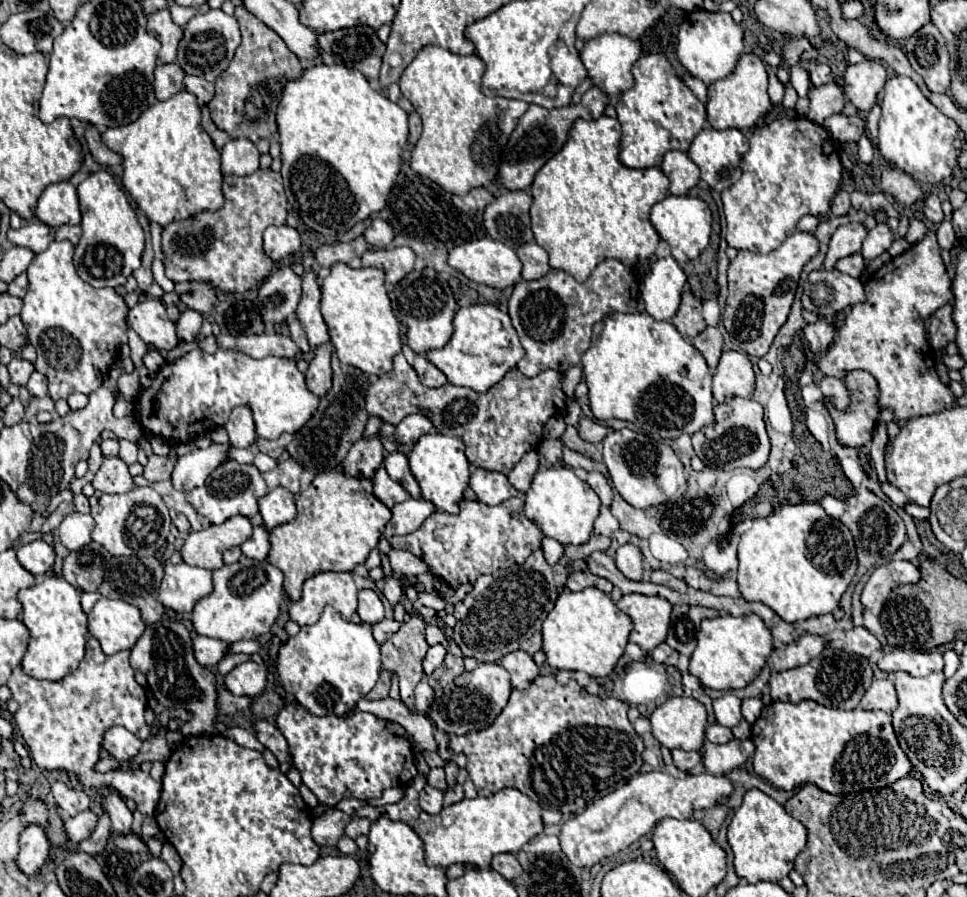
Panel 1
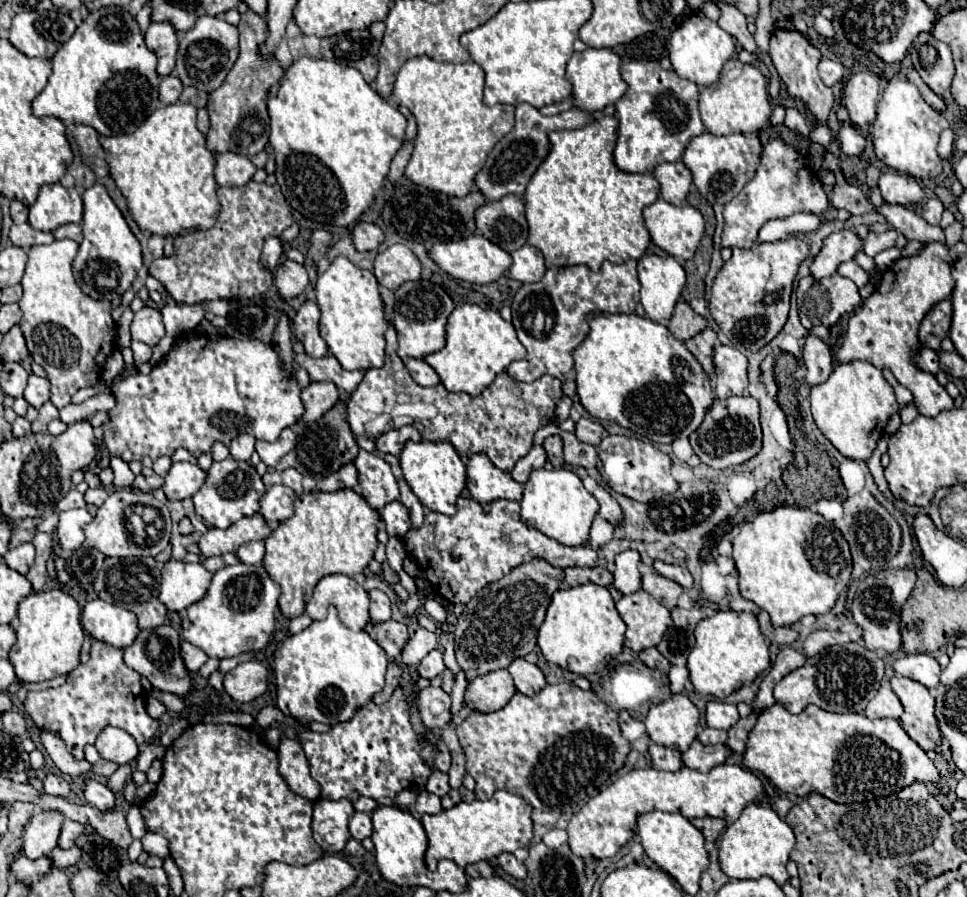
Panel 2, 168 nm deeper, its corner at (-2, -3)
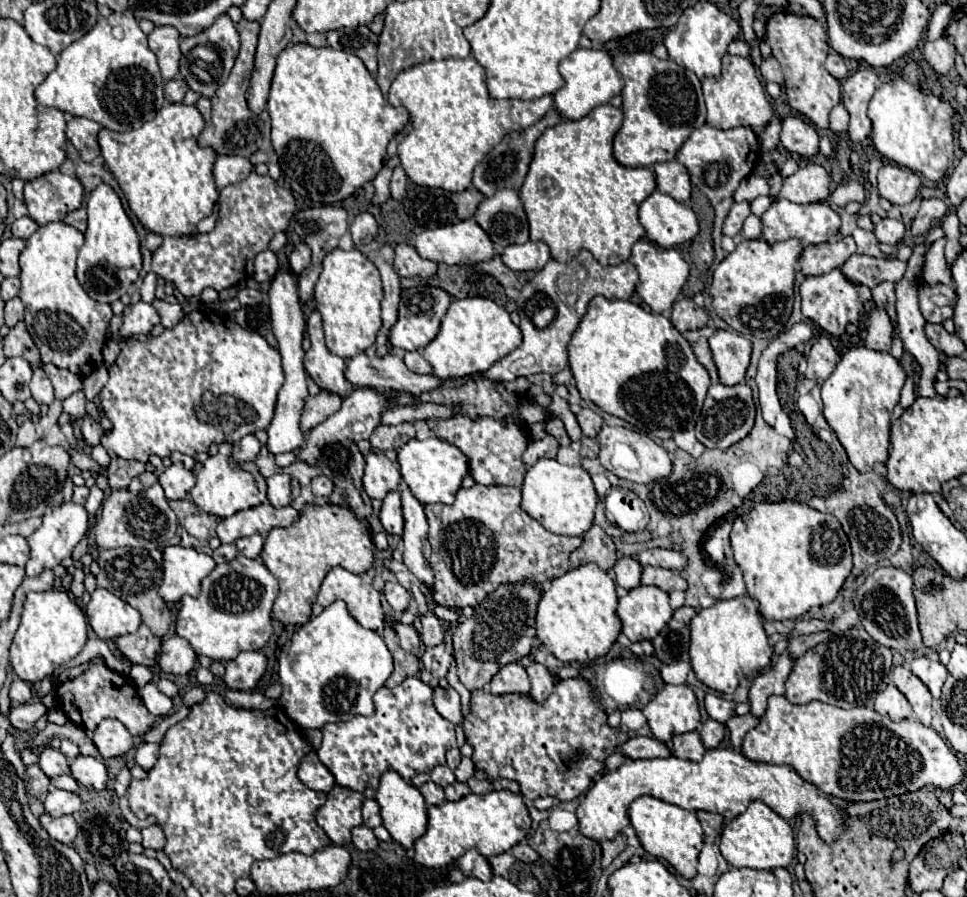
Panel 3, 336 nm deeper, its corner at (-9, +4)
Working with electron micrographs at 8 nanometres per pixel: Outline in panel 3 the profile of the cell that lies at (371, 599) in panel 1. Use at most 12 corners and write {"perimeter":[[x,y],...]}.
{"perimeter":[[385,583],[385,597],[395,613],[403,613],[411,593],[399,583]]}

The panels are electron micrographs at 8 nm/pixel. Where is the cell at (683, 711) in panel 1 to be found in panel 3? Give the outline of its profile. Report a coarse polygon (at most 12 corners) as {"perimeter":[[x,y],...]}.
{"perimeter":[[665,685],[641,711],[659,741],[695,731],[697,699]]}

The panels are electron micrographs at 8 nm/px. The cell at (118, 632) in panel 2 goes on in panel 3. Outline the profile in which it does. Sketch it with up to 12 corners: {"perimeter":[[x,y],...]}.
{"perimeter":[[101,587],[85,613],[103,641],[135,633],[137,609]]}

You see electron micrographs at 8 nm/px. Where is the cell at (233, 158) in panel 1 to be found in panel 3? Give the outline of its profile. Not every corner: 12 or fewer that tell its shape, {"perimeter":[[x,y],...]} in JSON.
{"perimeter":[[217,157],[217,189],[243,181],[251,173],[249,159]]}

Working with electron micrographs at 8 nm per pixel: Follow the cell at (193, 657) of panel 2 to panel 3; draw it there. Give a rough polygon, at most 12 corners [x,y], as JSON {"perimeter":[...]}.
{"perimeter":[[183,637],[163,639],[155,665],[185,675],[197,657]]}

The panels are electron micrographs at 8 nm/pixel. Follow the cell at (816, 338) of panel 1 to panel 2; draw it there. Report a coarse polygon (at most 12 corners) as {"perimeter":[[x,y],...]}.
{"perimeter":[[808,334],[802,354],[806,382],[824,384],[834,370],[831,348]]}

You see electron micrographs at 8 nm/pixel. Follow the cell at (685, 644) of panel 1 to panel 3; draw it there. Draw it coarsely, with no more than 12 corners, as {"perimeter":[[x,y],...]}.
{"perimeter":[[693,607],[675,609],[651,641],[661,663],[689,661]]}

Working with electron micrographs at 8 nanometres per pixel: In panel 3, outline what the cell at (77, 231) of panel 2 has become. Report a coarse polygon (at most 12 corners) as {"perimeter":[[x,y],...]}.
{"perimeter":[[83,207],[67,213],[63,221],[79,229],[87,229],[87,213]]}

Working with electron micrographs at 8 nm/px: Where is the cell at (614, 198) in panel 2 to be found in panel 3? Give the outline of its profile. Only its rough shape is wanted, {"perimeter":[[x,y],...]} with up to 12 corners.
{"perimeter":[[621,109],[547,127],[519,197],[557,261],[629,259],[651,169],[615,161]]}

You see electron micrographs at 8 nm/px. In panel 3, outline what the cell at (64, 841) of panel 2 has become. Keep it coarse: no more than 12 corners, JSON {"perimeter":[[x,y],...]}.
{"perimeter":[[39,815],[43,829],[57,841],[71,845],[77,823],[71,815]]}

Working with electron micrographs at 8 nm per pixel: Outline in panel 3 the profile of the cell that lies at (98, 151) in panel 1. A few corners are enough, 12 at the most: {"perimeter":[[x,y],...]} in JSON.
{"perimeter":[[85,117],[67,123],[67,139],[81,161],[101,153],[97,143],[101,125]]}

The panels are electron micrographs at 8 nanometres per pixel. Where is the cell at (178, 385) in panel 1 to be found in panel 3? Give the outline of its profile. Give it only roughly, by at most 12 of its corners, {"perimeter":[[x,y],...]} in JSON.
{"perimeter":[[191,311],[99,393],[111,457],[267,429],[281,355]]}

